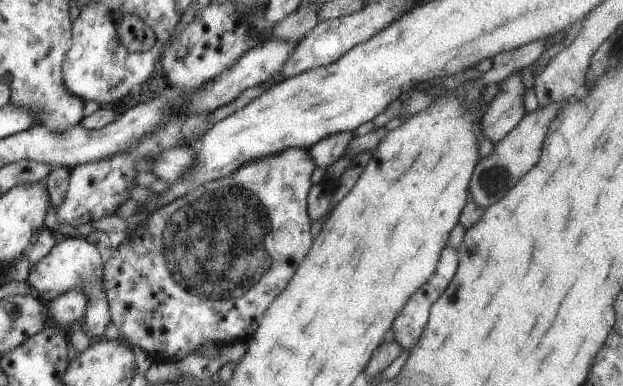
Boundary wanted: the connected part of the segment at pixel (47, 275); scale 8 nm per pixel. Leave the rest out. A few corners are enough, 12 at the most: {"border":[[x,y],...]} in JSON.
{"border":[[83,237],[62,239],[25,283],[39,293],[82,289],[88,338],[110,320],[103,262]]}

